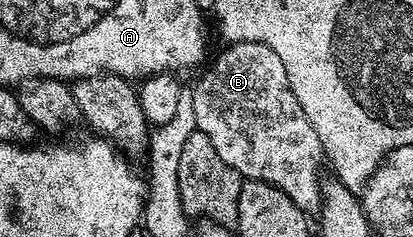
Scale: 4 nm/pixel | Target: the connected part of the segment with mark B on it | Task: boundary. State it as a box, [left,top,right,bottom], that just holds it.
[192,41,325,214]

